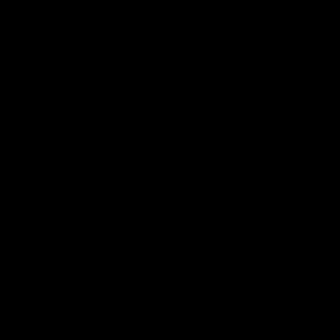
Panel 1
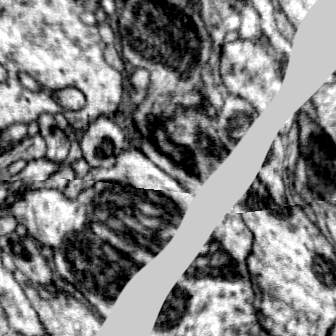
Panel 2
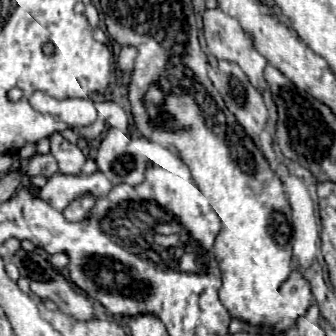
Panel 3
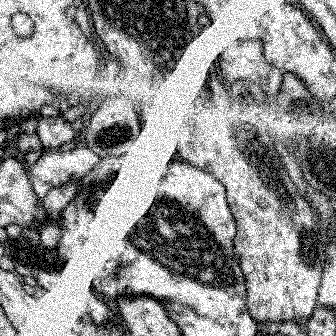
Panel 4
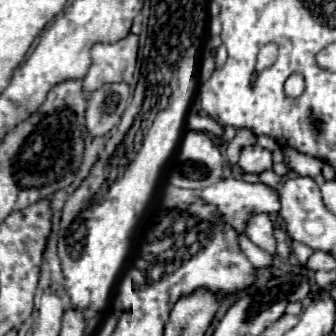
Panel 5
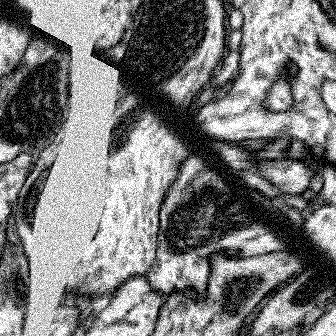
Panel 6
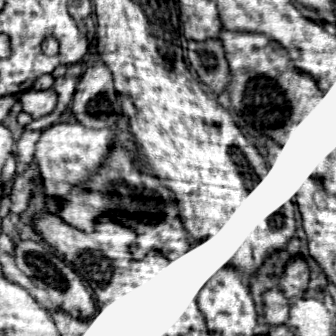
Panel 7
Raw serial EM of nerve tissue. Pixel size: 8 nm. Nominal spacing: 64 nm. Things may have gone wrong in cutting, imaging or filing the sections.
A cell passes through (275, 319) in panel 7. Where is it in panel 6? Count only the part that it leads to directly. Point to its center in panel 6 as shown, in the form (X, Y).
(60, 319)

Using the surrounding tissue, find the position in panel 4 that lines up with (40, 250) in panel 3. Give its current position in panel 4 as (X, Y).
(25, 234)

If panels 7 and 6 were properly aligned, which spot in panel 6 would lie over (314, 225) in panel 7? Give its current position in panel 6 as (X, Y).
(8, 193)

